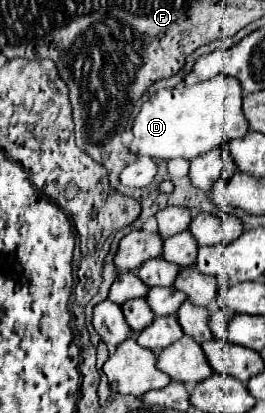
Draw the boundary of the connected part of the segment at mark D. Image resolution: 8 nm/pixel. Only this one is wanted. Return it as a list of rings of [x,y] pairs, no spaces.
[[[217,75],[209,81],[201,81],[193,87],[181,87],[181,89],[161,89],[157,93],[153,93],[143,105],[139,115],[133,121],[133,141],[129,145],[129,151],[133,151],[135,155],[145,155],[151,159],[175,159],[175,157],[183,157],[183,159],[195,159],[211,149],[229,145],[229,141],[233,139],[241,139],[249,133],[249,125],[247,119],[243,117],[241,111],[241,85],[237,85],[235,77],[225,77],[225,75]]]

